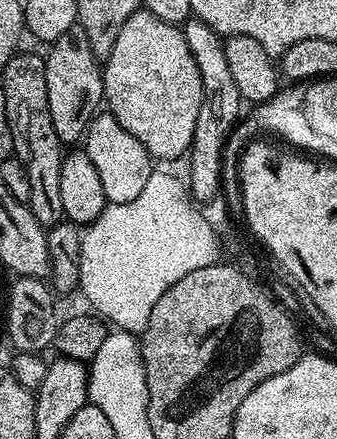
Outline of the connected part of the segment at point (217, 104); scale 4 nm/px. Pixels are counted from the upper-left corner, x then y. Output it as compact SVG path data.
M195 16L183 23L182 29L186 36L186 44L194 56L194 64L198 64L198 72L202 76L202 104L198 108L198 120L194 124L192 148L186 158L186 163L188 162L186 186L197 203L208 202L215 194L217 197L222 190L224 144L241 117L242 99L238 88L234 85L230 64L226 64L224 59L220 33Z

